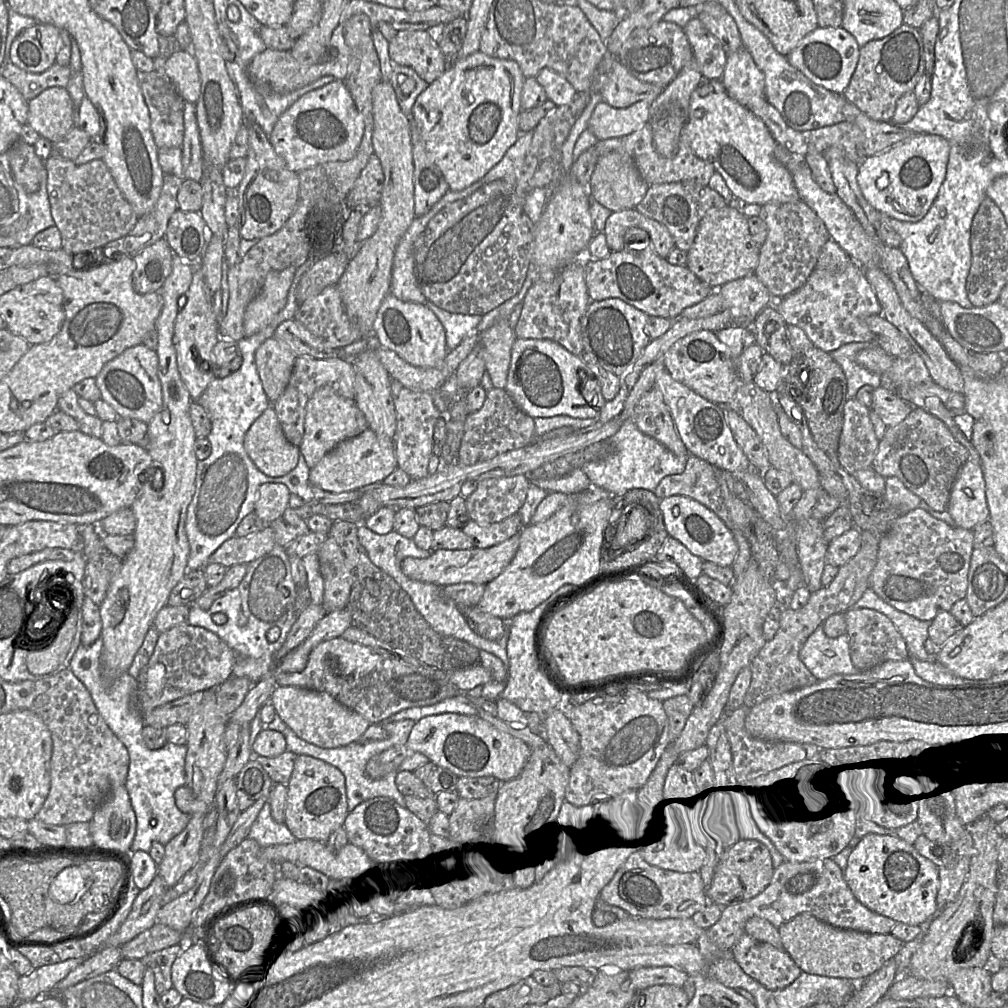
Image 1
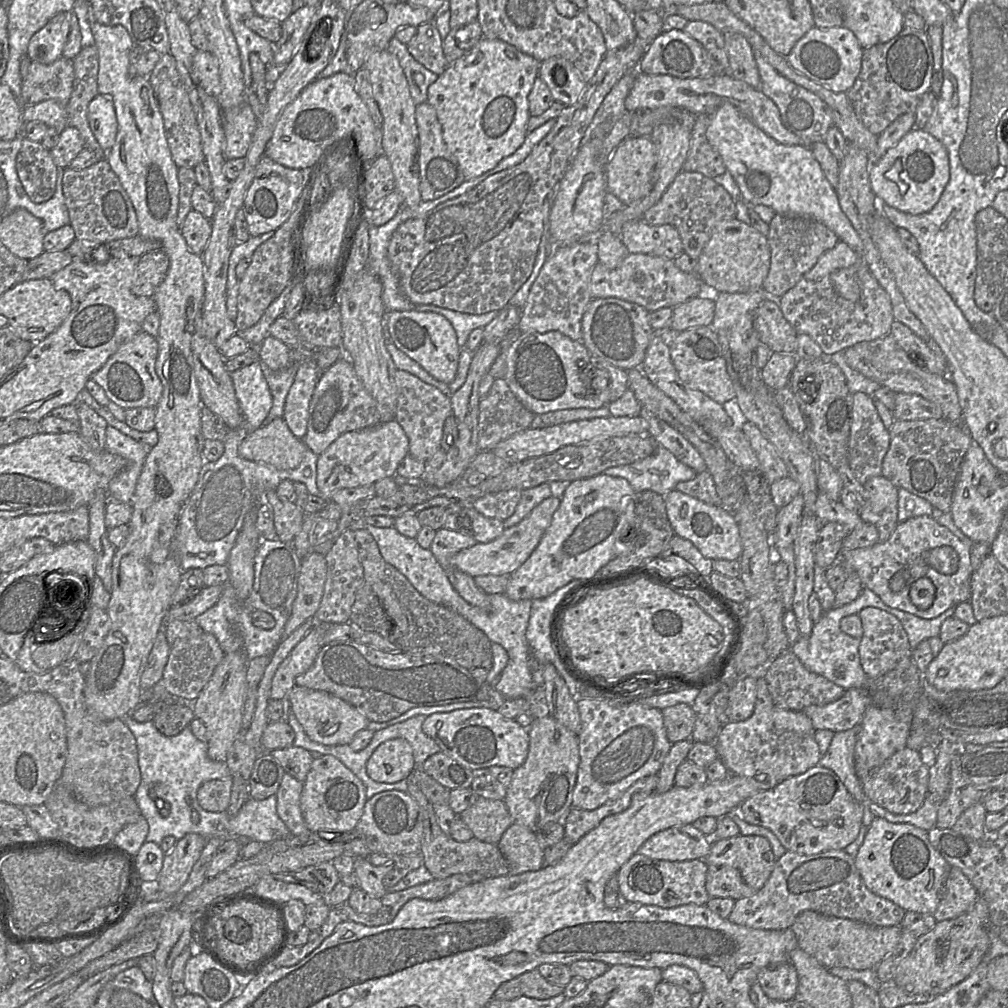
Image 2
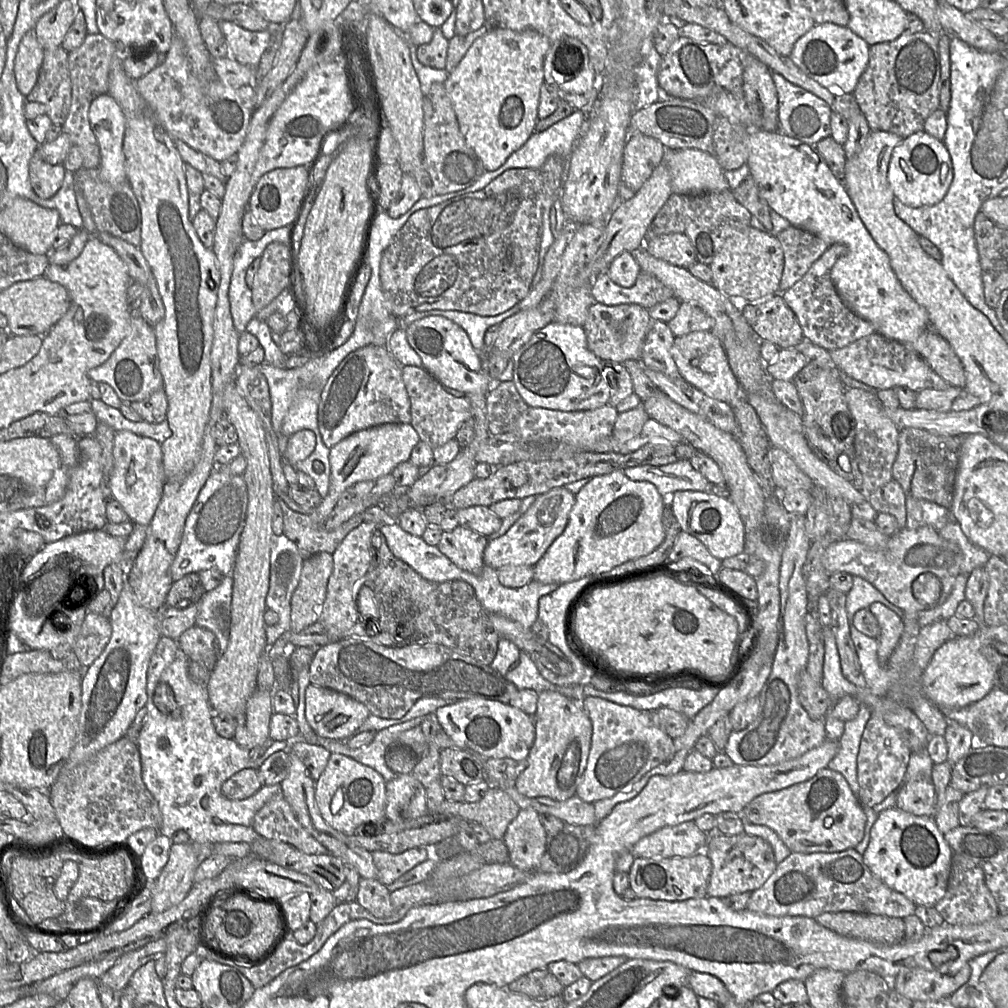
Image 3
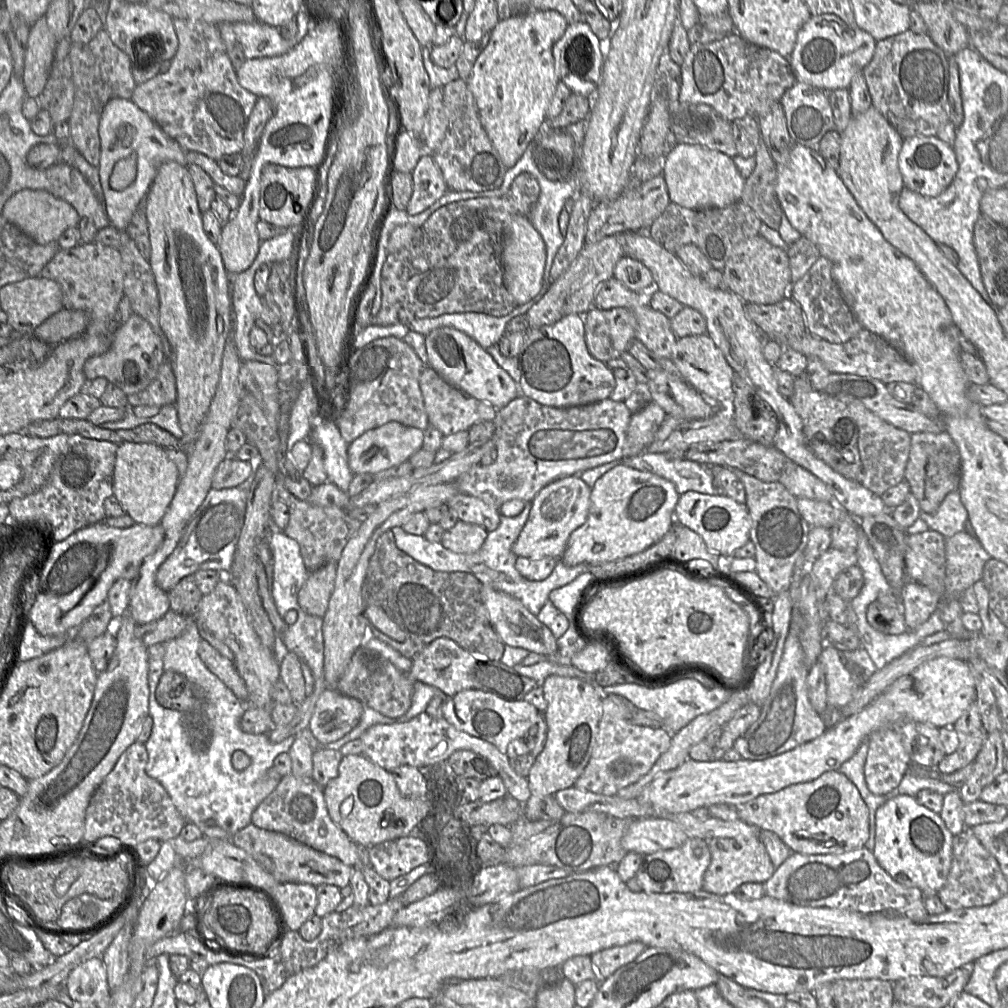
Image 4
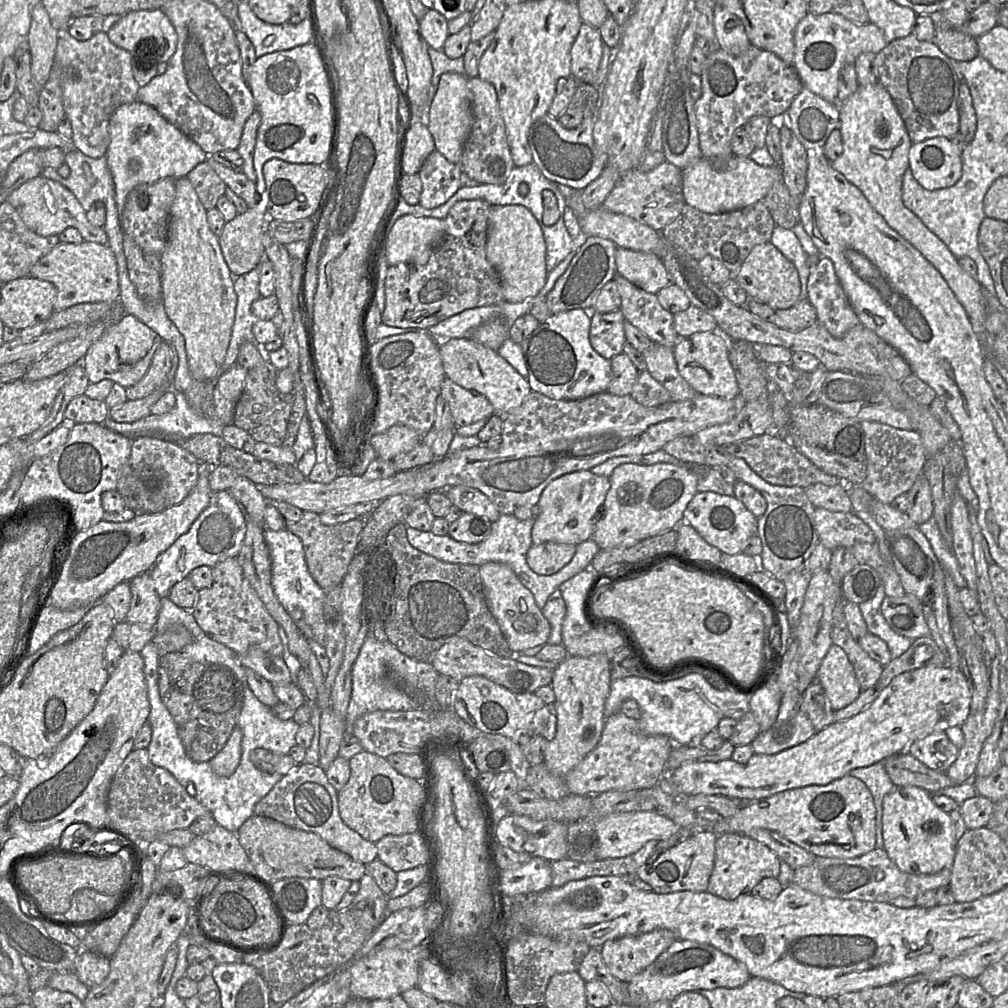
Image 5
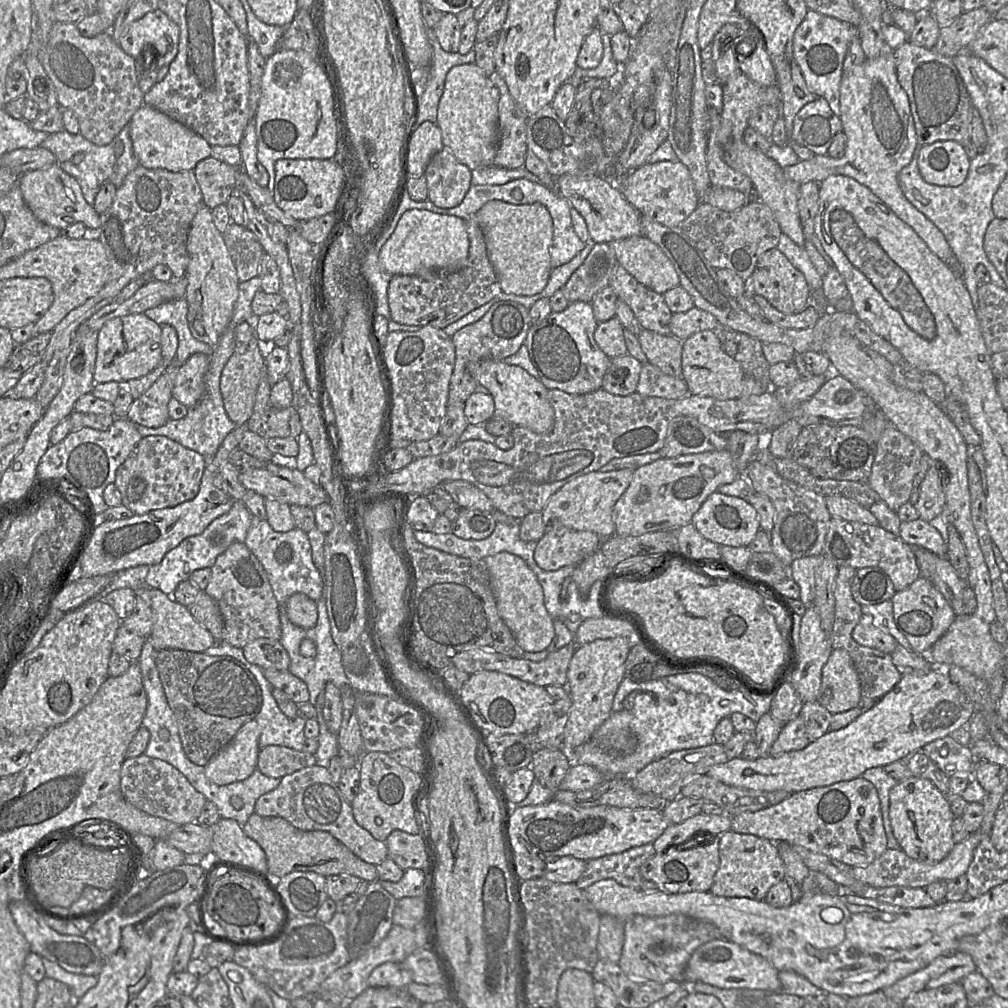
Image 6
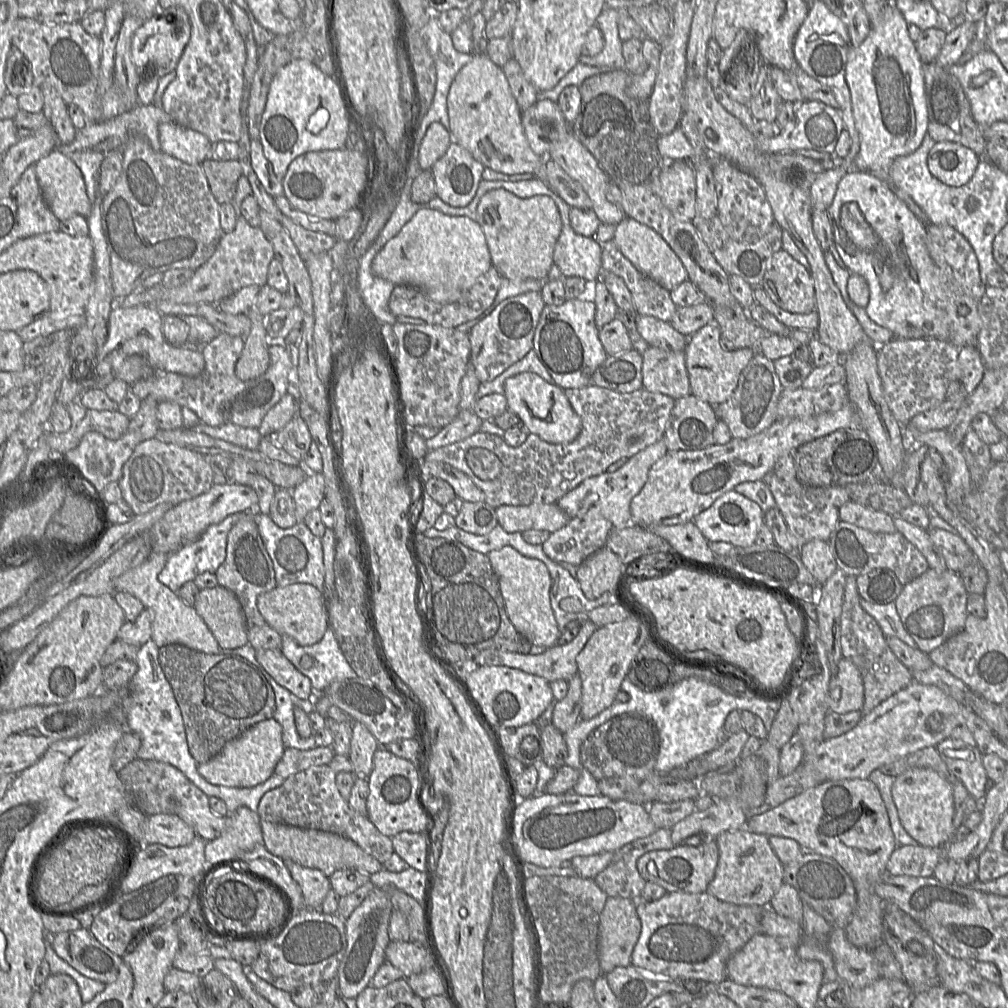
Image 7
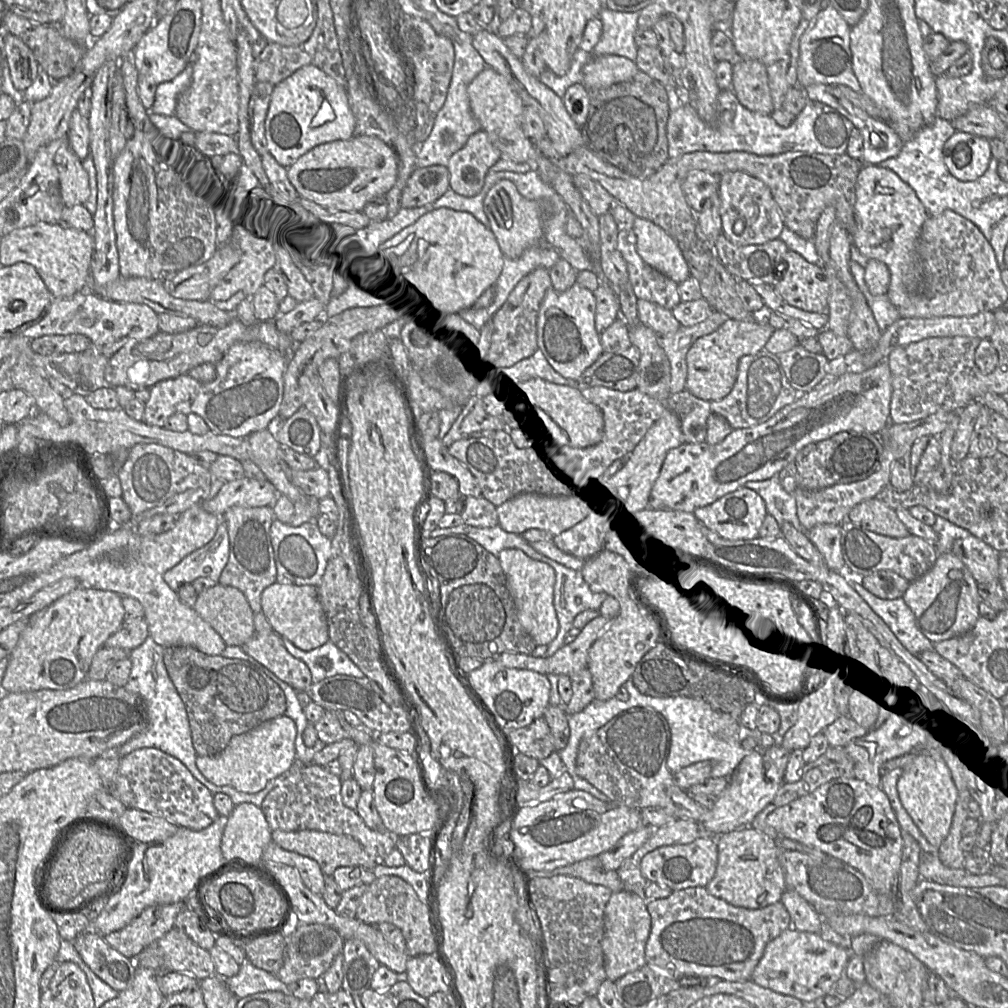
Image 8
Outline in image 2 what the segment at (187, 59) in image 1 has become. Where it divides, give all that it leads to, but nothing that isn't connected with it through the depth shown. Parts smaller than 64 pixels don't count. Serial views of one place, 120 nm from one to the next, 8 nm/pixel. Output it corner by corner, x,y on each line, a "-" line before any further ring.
197,51
193,57
191,77
193,82
210,95
220,92
219,62
210,52

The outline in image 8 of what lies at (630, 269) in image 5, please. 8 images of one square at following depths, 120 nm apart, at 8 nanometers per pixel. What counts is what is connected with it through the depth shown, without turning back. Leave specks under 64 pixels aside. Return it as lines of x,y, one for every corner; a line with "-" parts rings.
637,217
631,229
637,237
637,252
644,262
678,285
691,276
679,244
660,226

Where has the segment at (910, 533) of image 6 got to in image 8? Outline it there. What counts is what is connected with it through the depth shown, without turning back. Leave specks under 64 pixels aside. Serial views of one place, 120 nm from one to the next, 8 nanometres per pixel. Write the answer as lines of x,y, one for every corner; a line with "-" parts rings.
975,536
960,538
952,546
954,553
978,583
999,580
1000,552

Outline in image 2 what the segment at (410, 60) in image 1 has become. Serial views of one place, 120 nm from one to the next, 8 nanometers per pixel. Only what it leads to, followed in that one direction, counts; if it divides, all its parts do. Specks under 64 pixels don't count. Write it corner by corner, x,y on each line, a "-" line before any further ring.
433,22
418,26
416,34
406,46
414,59
431,72
440,75
446,69
443,39

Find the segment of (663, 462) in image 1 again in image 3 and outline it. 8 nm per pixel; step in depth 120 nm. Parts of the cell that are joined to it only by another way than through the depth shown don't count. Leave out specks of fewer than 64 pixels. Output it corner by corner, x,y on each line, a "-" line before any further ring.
683,459
661,466
625,468
623,473
632,481
652,483
662,496
676,491
705,492
708,486
708,480
693,468
689,460

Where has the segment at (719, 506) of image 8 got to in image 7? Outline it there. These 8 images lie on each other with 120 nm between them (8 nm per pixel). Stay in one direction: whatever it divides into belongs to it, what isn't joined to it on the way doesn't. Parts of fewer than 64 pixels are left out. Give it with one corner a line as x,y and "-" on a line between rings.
730,490
718,497
709,508
691,521
707,541
723,541
737,547
747,547
755,543
757,534
764,524
764,512
756,502

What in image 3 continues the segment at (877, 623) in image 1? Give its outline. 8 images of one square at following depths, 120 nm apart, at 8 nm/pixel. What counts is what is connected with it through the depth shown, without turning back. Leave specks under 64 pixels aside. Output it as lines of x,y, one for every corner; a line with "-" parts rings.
873,602
868,608
880,626
877,656
879,663
885,666
899,642
904,624
901,617
880,602

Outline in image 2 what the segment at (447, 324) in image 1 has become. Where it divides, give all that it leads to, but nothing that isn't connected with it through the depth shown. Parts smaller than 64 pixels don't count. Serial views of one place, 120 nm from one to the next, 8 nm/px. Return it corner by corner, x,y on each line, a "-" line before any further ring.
432,304
415,305
416,311
435,312
447,318
454,327
457,334
459,346
465,347
469,334
476,328
484,328
493,319
495,319
502,310
491,311
488,313
474,315
453,311
447,308
435,306

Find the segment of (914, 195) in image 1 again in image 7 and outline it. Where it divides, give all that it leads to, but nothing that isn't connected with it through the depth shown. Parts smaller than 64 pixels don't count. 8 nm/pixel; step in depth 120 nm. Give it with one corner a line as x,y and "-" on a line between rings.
936,142
927,156
930,173
940,182
960,187
975,173
980,157
971,149
955,142

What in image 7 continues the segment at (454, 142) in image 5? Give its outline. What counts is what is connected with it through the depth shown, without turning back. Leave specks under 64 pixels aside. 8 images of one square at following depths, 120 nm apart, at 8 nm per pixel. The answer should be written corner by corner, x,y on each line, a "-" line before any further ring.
484,52
474,53
472,60
455,76
447,96
447,111
453,142
468,150
485,168
509,175
533,173
536,178
545,181
545,158
535,154
528,143
523,129
522,111
511,92
503,69

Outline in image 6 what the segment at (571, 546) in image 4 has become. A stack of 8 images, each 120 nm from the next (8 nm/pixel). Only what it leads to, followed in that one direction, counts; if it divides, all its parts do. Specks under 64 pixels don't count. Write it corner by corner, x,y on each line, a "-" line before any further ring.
728,449
660,458
636,468
631,482
613,508
615,534
639,536
645,533
679,529
691,519
706,498
720,485
741,476

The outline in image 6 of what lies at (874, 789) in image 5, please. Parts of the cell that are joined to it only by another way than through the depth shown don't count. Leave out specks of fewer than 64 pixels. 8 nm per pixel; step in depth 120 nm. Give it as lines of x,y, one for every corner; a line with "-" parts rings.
883,767
870,768
866,770
861,777
871,782
877,790
888,849
900,849
893,835
889,817
889,794
891,789
897,785
898,781
889,776

